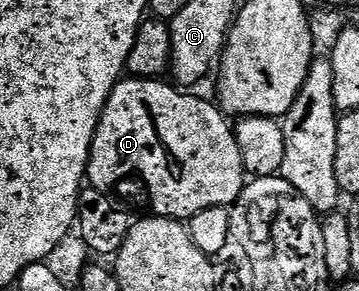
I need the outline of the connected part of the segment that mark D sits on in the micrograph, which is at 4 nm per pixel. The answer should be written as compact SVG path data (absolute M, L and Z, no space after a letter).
M126 76L115 84L92 140L86 165L89 185L110 194L110 182L118 182L122 189L121 197L127 203L135 202L142 212L155 218L188 220L196 216L196 212L204 212L204 208L233 207L242 195L248 175L231 119L215 103L206 103L167 82L157 78Z

